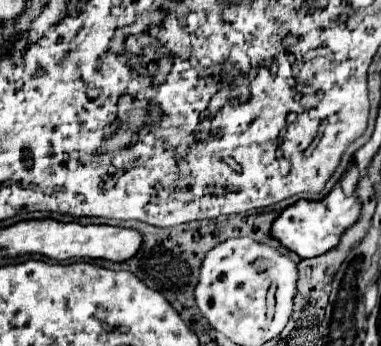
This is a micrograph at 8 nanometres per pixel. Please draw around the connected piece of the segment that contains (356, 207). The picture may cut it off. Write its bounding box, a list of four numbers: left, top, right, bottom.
[272,186,360,258]

